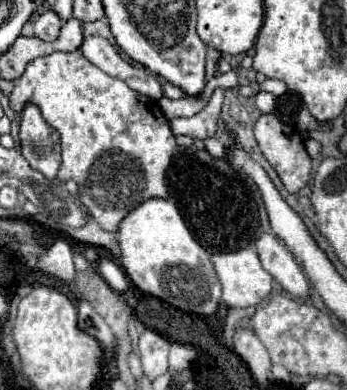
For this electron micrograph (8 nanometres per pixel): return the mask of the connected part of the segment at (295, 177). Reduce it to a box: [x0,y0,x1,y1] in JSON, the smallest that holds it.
[255,115,311,195]

